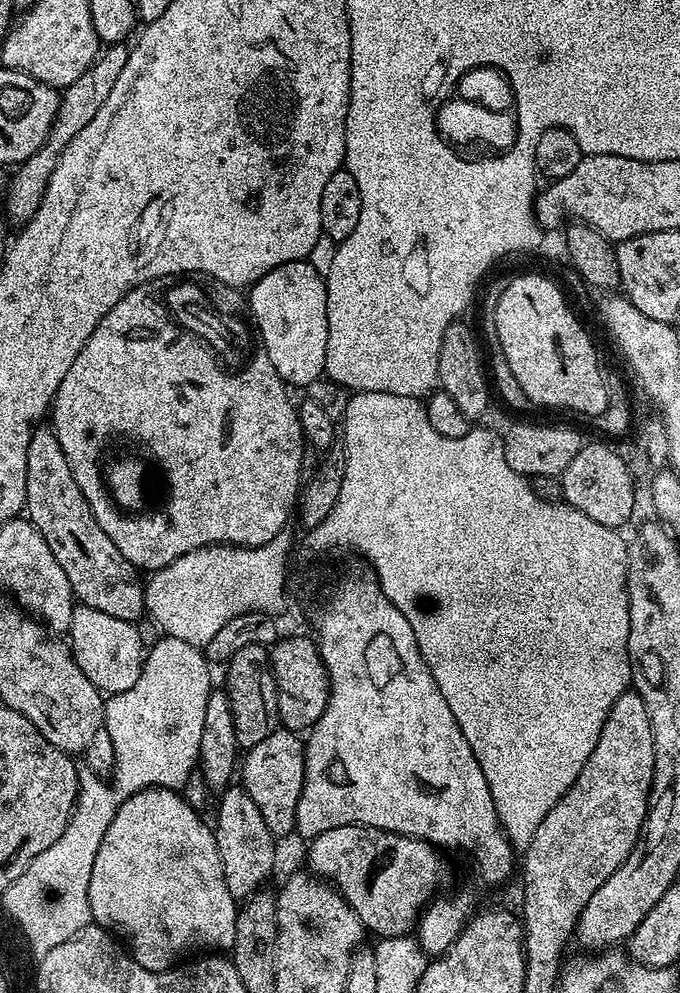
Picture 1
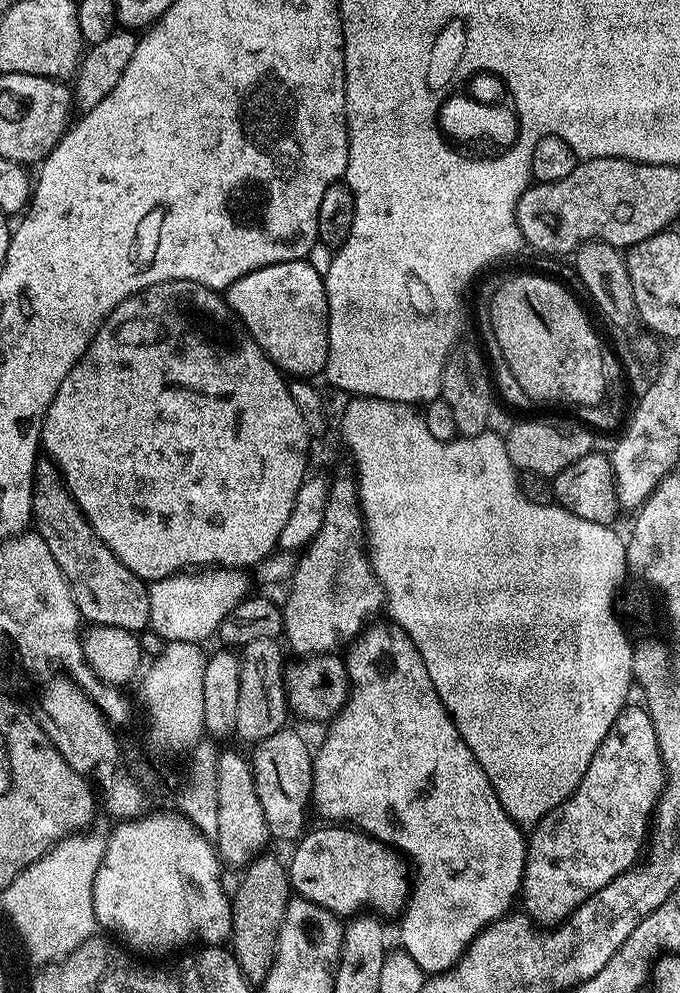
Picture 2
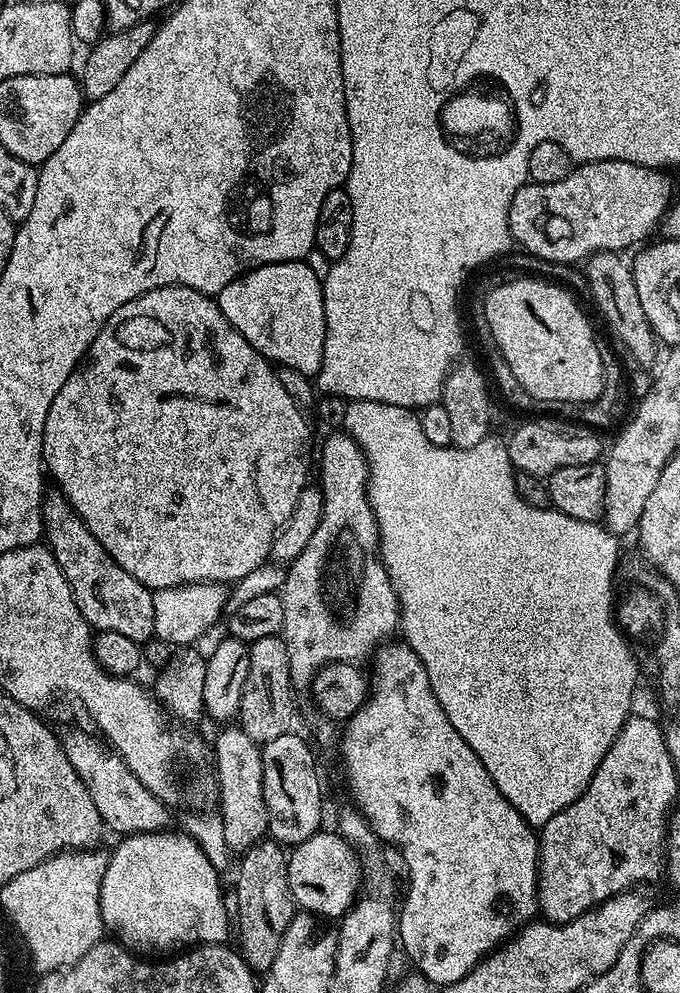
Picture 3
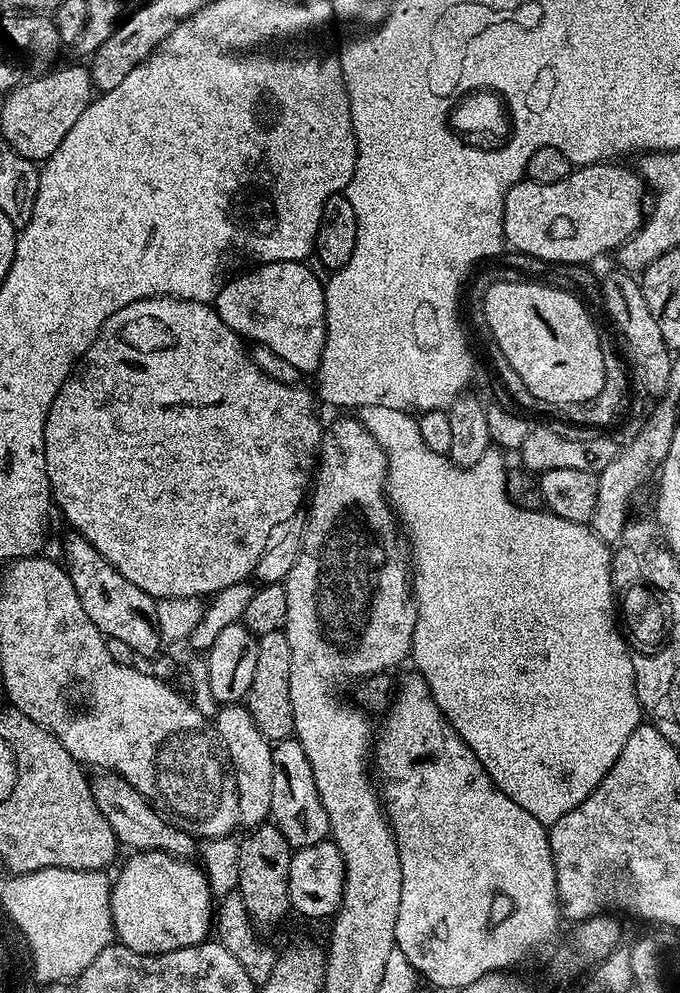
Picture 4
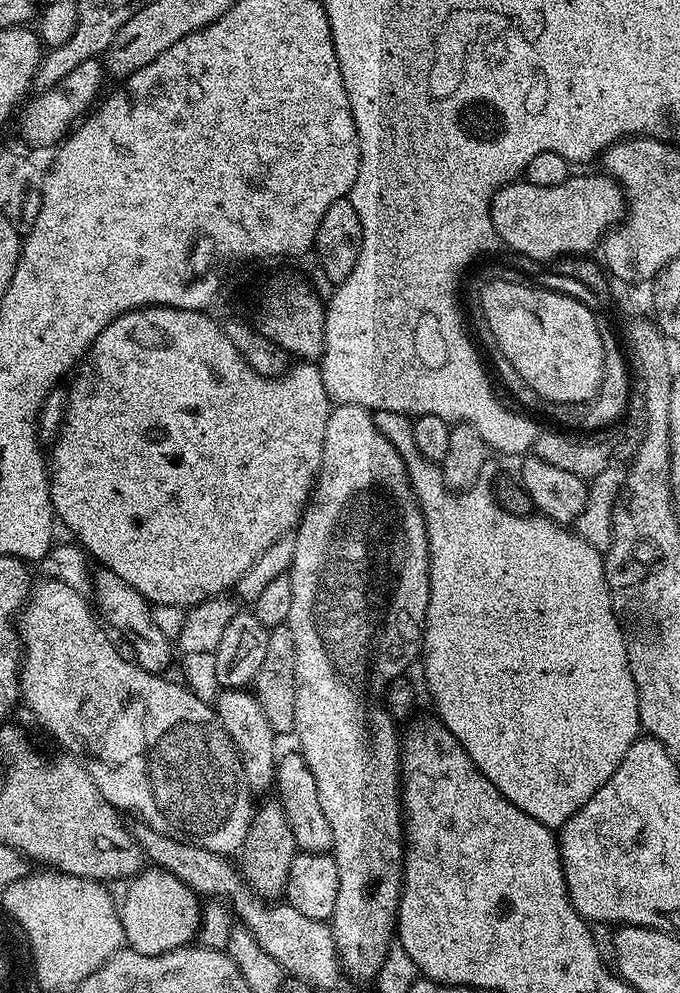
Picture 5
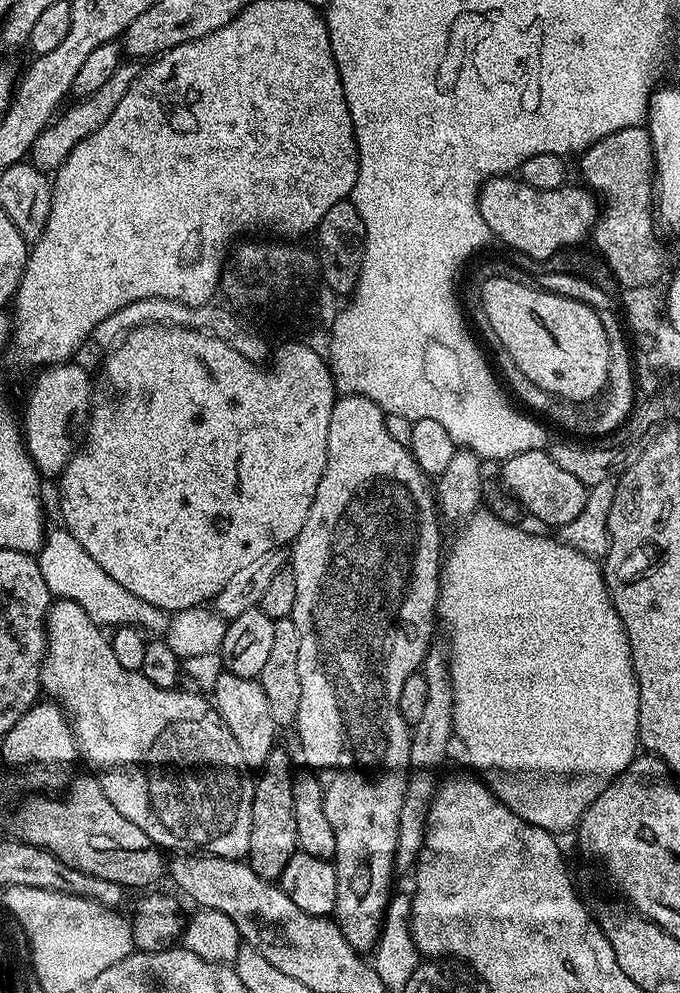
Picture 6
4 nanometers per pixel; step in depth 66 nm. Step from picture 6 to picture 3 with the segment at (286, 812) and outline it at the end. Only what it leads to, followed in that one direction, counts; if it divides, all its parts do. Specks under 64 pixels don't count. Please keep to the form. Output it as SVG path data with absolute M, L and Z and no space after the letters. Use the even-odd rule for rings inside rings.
M265 838L239 857L240 873L234 889L238 894L238 912L234 916L234 928L240 931L238 951L253 973L266 974L278 958L278 946L282 946L282 934L296 916L298 905L292 899L288 881L288 858L285 849L271 838Z

